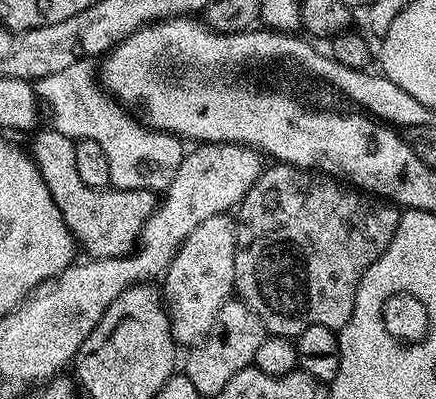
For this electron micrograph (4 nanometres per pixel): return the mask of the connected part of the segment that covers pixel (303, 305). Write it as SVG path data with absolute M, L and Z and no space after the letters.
M275 162L263 170L236 211L238 248L234 266L237 298L260 317L271 335L297 337L308 325L341 329L352 317L362 274L388 249L400 214L395 204L363 193L331 176Z

